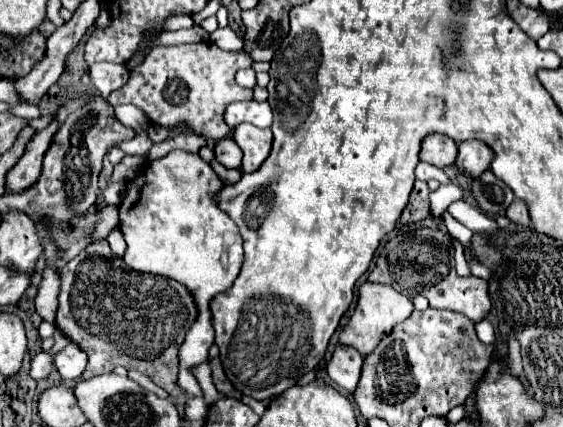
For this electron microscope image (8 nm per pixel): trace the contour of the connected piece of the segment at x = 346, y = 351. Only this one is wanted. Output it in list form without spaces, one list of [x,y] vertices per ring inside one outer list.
[[[339,345],[331,361],[327,363],[327,373],[341,389],[345,389],[347,393],[353,393],[361,377],[361,365],[363,365],[363,357],[357,349]]]

